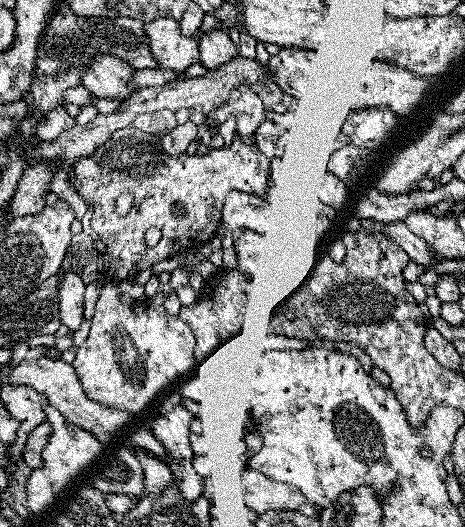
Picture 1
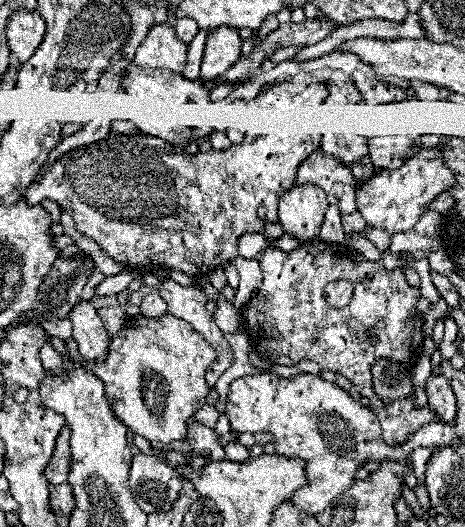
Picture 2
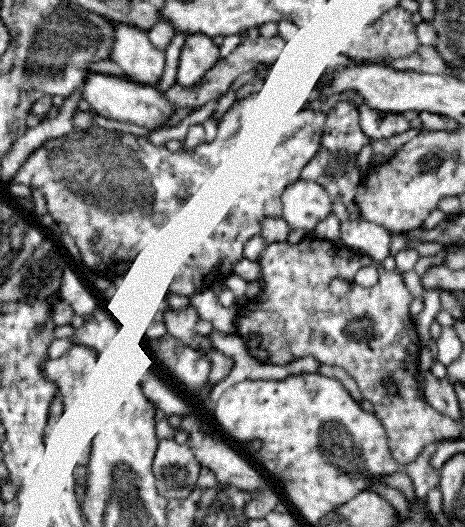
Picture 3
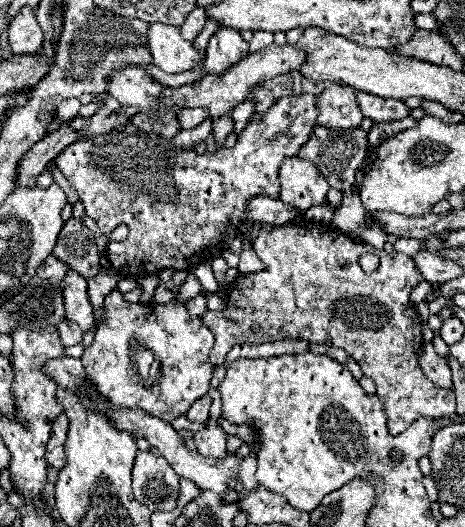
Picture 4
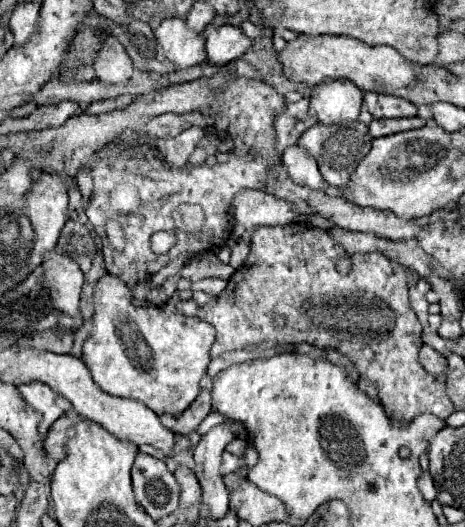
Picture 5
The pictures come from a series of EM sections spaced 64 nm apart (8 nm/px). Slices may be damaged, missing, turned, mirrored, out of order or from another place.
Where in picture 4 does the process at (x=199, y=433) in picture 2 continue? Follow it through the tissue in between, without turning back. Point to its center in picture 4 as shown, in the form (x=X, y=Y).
(x=212, y=441)

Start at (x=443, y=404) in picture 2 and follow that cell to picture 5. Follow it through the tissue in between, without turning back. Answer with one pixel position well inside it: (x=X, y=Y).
(x=432, y=361)

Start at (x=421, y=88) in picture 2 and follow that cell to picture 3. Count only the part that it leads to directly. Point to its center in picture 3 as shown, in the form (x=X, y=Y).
(x=432, y=122)

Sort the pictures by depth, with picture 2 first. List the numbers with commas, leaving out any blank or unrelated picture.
2, 3, 4, 1, 5

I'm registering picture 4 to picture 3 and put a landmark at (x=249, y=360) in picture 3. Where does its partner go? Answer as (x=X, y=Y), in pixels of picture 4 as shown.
(x=248, y=336)

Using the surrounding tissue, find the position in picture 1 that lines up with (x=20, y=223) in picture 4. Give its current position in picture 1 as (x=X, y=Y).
(x=30, y=242)

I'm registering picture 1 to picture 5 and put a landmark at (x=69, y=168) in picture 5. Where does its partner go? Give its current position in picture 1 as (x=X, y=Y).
(x=74, y=184)

